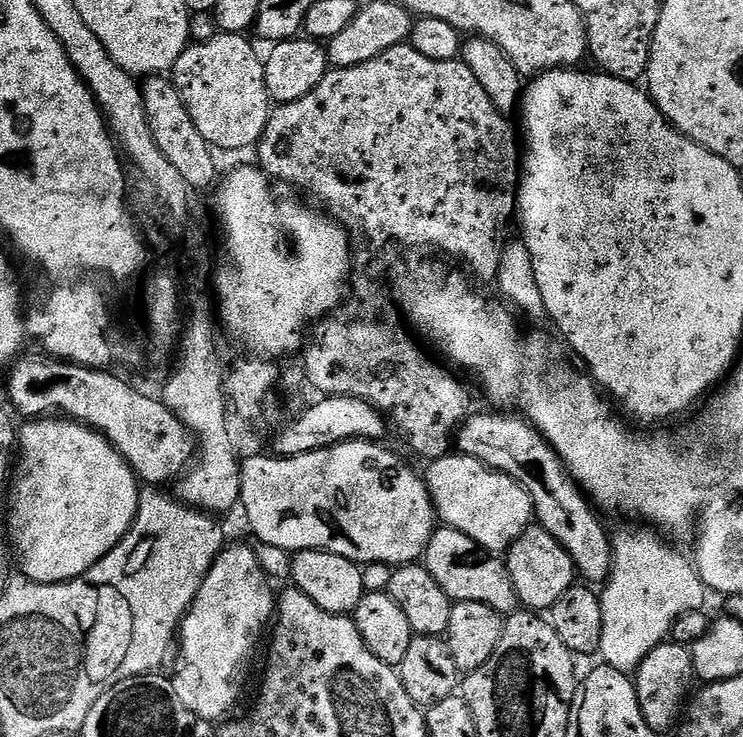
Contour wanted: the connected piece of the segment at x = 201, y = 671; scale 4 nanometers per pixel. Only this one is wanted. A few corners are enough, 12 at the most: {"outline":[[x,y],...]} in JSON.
{"outline":[[225,547],[178,625],[192,708],[223,721],[277,603]]}

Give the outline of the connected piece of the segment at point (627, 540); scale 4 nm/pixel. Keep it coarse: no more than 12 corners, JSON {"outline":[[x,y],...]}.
{"outline":[[656,530],[615,537],[598,651],[635,673],[705,581]]}

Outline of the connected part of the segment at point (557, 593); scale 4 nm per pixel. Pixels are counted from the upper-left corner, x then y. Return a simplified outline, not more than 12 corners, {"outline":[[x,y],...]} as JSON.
{"outline":[[529,526],[506,563],[514,596],[548,610],[575,562],[554,534]]}

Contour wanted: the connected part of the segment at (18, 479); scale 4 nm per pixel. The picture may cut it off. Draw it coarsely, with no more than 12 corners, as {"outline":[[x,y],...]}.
{"outline":[[73,418],[18,432],[6,497],[29,581],[88,574],[142,484]]}

